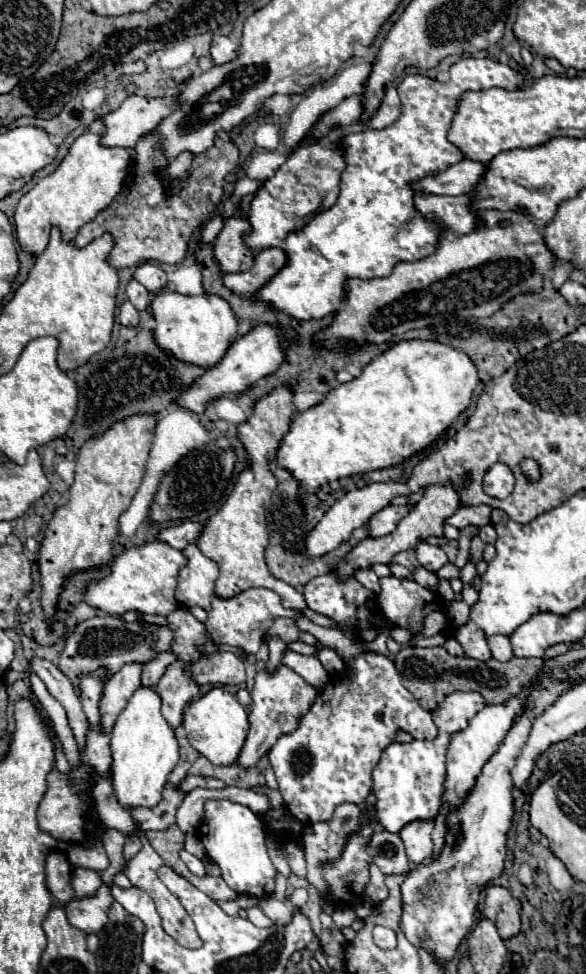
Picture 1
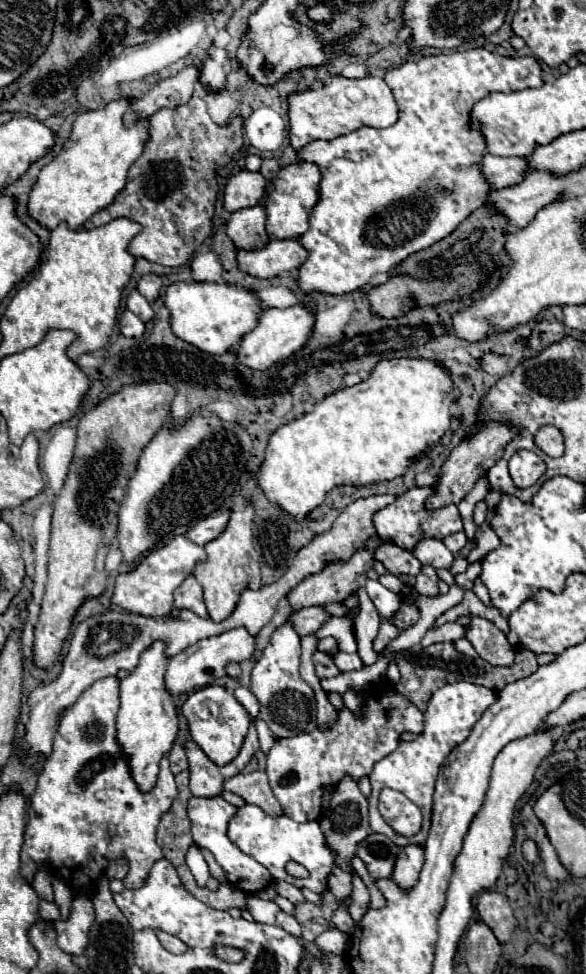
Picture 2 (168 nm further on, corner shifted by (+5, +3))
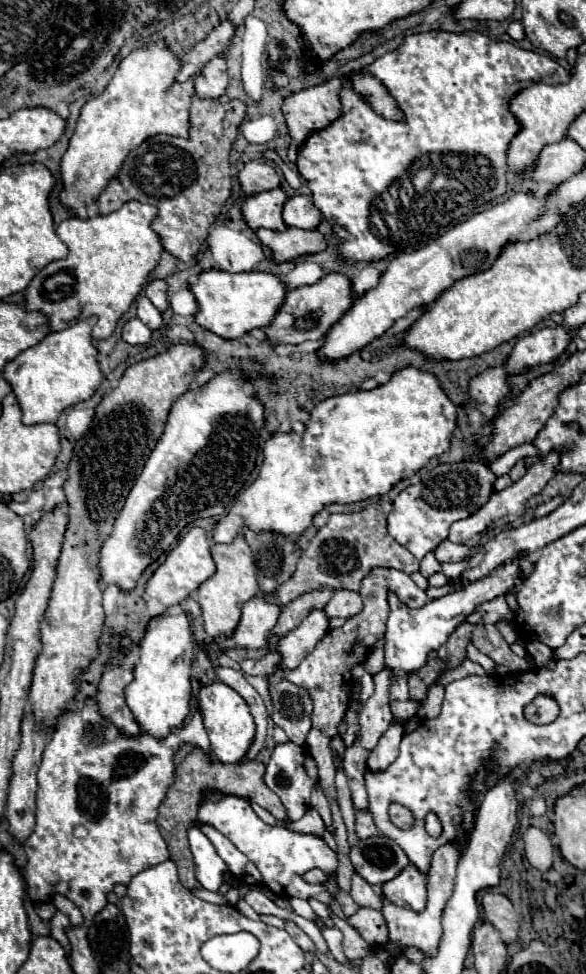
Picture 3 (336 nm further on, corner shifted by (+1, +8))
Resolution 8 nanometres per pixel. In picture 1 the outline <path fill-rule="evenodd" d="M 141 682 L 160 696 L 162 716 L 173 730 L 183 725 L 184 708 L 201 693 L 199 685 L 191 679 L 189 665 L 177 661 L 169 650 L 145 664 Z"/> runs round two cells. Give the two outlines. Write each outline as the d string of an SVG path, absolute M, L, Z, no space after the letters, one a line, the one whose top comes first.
M168 650L158 654L155 659L145 664L141 674L142 686L153 689L174 661L177 661L176 656Z
M174 661L153 690L160 696L162 716L173 730L183 725L184 708L201 693L191 679L191 668L182 661Z

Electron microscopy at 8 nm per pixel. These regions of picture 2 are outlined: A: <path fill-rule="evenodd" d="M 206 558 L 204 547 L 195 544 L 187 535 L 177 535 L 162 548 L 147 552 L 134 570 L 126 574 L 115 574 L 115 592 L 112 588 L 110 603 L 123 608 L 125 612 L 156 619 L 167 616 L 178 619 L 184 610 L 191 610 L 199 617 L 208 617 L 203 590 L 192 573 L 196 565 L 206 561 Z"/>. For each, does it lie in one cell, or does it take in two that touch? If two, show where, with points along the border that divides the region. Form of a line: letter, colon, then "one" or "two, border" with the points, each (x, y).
A: two, border (191, 572), (174, 590), (169, 615)

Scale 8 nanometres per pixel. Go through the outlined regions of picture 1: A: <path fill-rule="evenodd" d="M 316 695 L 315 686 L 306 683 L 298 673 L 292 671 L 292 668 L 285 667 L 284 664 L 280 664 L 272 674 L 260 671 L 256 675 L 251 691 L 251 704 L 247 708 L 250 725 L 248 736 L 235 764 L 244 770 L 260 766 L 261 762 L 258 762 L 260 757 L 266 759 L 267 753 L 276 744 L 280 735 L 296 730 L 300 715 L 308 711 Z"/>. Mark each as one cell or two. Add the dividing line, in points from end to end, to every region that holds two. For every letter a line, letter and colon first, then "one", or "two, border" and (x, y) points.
A: one

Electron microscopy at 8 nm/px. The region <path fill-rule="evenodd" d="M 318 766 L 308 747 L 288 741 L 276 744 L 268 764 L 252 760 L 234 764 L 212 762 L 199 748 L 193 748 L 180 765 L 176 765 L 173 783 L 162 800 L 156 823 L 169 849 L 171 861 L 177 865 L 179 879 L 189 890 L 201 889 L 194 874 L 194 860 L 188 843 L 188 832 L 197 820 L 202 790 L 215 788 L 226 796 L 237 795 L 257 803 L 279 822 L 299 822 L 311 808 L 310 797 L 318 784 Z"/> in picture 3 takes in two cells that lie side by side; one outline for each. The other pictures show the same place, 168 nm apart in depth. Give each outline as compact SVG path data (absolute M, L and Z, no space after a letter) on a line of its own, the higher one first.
M287 740L285 743L276 744L270 761L266 764L264 781L282 801L287 812L287 820L299 822L311 808L310 797L319 781L315 756L309 752L308 747L293 743L293 741Z
M193 748L184 761L176 765L173 783L160 804L156 823L169 849L171 861L177 865L179 879L184 887L189 890L202 888L194 874L194 860L188 843L188 832L194 827L194 822L197 820L204 788L215 788L224 792L226 796L237 795L251 800L272 813L279 822L287 820L287 812L279 796L265 784L265 770L266 764L256 760L234 764L220 763L219 760L212 762L210 757L199 748Z

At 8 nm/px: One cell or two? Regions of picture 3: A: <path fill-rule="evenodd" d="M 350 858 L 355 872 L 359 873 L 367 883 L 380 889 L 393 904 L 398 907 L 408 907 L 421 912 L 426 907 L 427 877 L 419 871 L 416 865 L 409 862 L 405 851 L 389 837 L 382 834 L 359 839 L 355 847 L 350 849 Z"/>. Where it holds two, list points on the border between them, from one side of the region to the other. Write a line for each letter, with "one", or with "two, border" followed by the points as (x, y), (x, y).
A: two, border (410, 864), (407, 864), (387, 880), (380, 889)

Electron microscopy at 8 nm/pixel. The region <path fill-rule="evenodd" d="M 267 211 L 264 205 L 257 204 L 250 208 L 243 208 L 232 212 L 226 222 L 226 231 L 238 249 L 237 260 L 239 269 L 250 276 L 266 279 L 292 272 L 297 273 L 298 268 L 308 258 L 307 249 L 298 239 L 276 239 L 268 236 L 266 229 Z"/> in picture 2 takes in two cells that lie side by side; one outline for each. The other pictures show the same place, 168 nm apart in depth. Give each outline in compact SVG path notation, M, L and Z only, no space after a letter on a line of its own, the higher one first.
M257 204L232 212L226 222L226 231L237 249L256 250L269 244L272 237L266 229L267 211Z
M272 238L264 248L238 249L236 257L242 272L266 279L297 273L298 268L307 260L308 252L298 239Z

